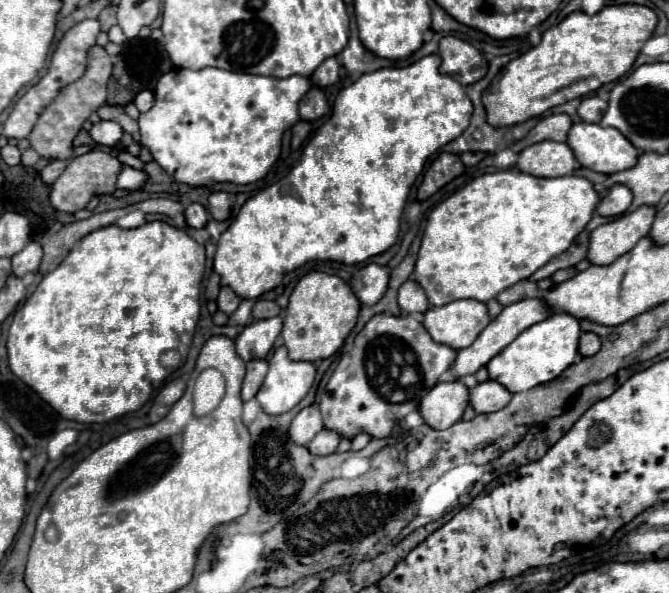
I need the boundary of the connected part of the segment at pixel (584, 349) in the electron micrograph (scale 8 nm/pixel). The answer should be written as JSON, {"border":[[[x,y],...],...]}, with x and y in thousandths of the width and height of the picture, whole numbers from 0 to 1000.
{"border":[[[873,560],[867,567],[867,583],[864,583],[867,600],[888,600],[894,590],[897,590],[897,570],[888,560]]]}

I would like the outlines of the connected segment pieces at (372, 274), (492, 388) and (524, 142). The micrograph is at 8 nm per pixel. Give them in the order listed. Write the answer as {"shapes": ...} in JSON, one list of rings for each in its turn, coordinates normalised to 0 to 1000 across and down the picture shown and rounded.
{"shapes":[[[[547,445],[526,465],[523,482],[541,513],[556,516],[574,499],[580,486],[580,469],[583,469],[583,459],[577,449]]],[[[738,641],[720,644],[709,658],[703,658],[703,681],[714,698],[750,691],[762,678],[762,671],[765,664]]],[[[825,192],[810,199],[798,219],[789,223],[786,233],[780,233],[774,243],[768,243],[768,253],[780,253],[786,246],[795,246],[810,236],[831,236],[831,239],[846,239],[849,236],[849,219],[855,216],[855,199],[849,192]]]]}

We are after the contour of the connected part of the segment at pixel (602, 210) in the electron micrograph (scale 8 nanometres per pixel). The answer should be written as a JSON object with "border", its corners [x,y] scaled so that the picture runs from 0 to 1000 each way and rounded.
{"border":[[[921,310],[921,314],[912,317],[909,331],[897,337],[897,344],[891,351],[891,361],[912,364],[912,368],[927,364],[942,351],[942,344],[945,344],[945,324],[936,314]]]}

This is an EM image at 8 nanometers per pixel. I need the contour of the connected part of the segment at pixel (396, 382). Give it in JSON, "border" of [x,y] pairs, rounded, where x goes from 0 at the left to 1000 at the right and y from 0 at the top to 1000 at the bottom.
{"border":[[[562,530],[544,550],[544,556],[532,567],[526,590],[511,597],[502,624],[496,627],[496,634],[487,648],[487,658],[478,675],[484,722],[502,725],[502,732],[508,732],[508,739],[520,739],[520,742],[526,742],[538,728],[547,728],[556,739],[580,739],[589,715],[595,708],[601,708],[607,698],[619,695],[625,688],[628,675],[634,671],[634,664],[640,664],[640,658],[646,658],[646,651],[655,644],[655,637],[679,614],[682,597],[685,594],[679,587],[649,577],[643,570],[643,563],[637,560],[637,553],[631,550],[631,543],[613,530],[607,530],[607,533]]]}

